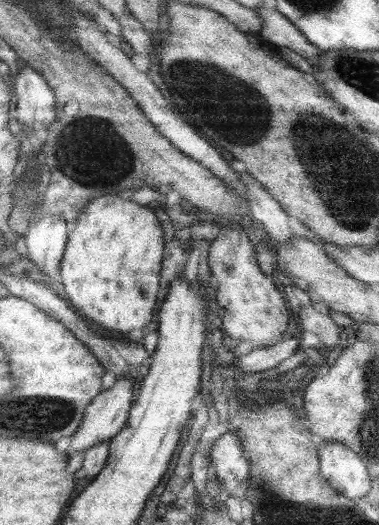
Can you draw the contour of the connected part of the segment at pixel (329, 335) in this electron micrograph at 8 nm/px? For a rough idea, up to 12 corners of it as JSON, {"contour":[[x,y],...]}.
{"contour":[[304,300],[301,329],[317,335],[323,348],[338,343],[340,327]]}

